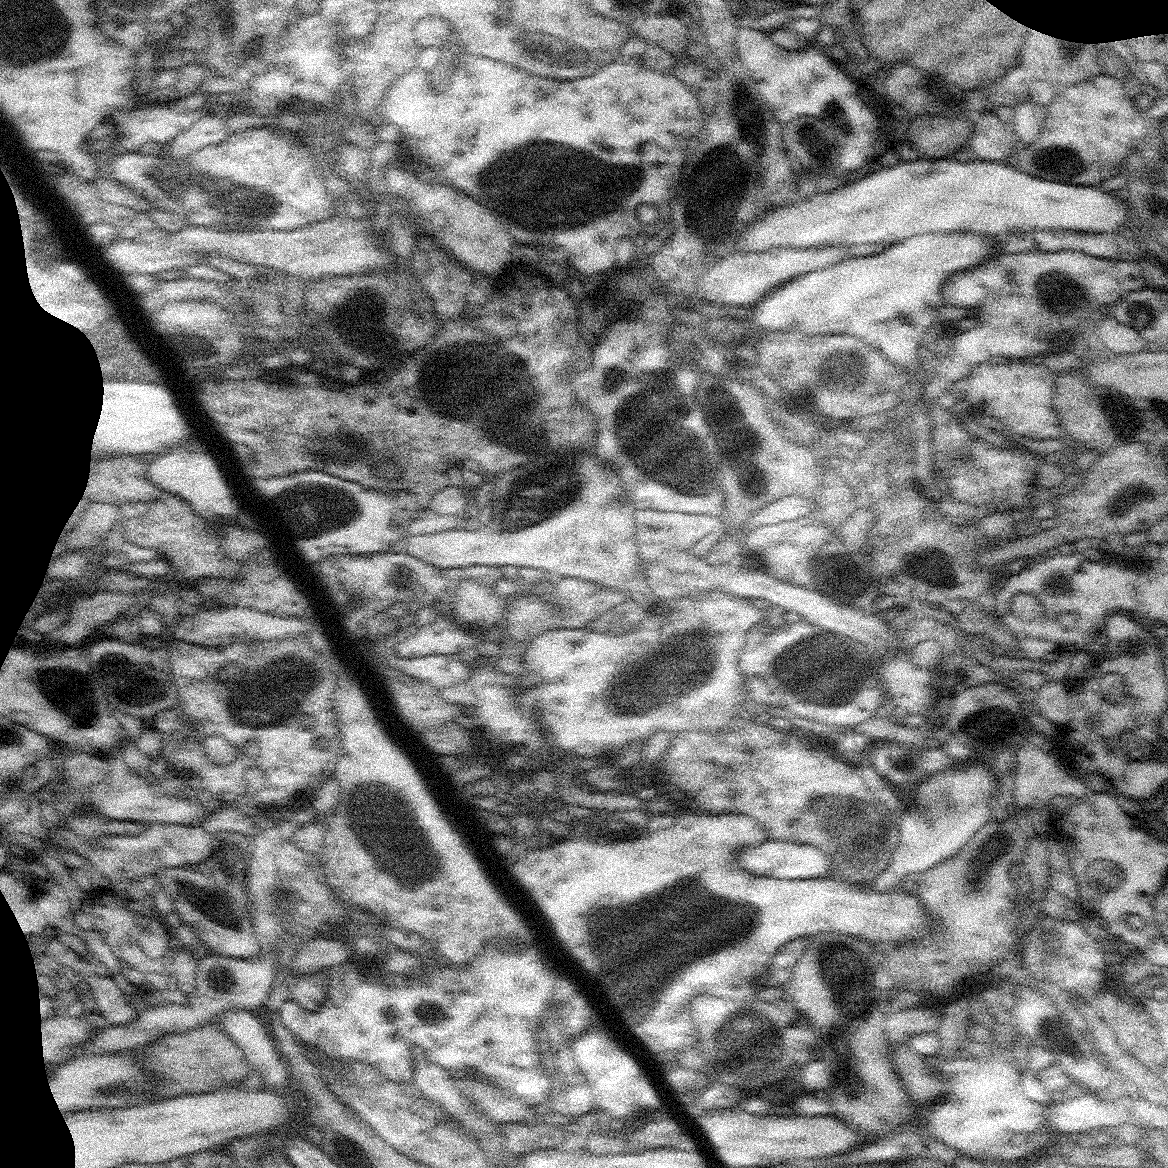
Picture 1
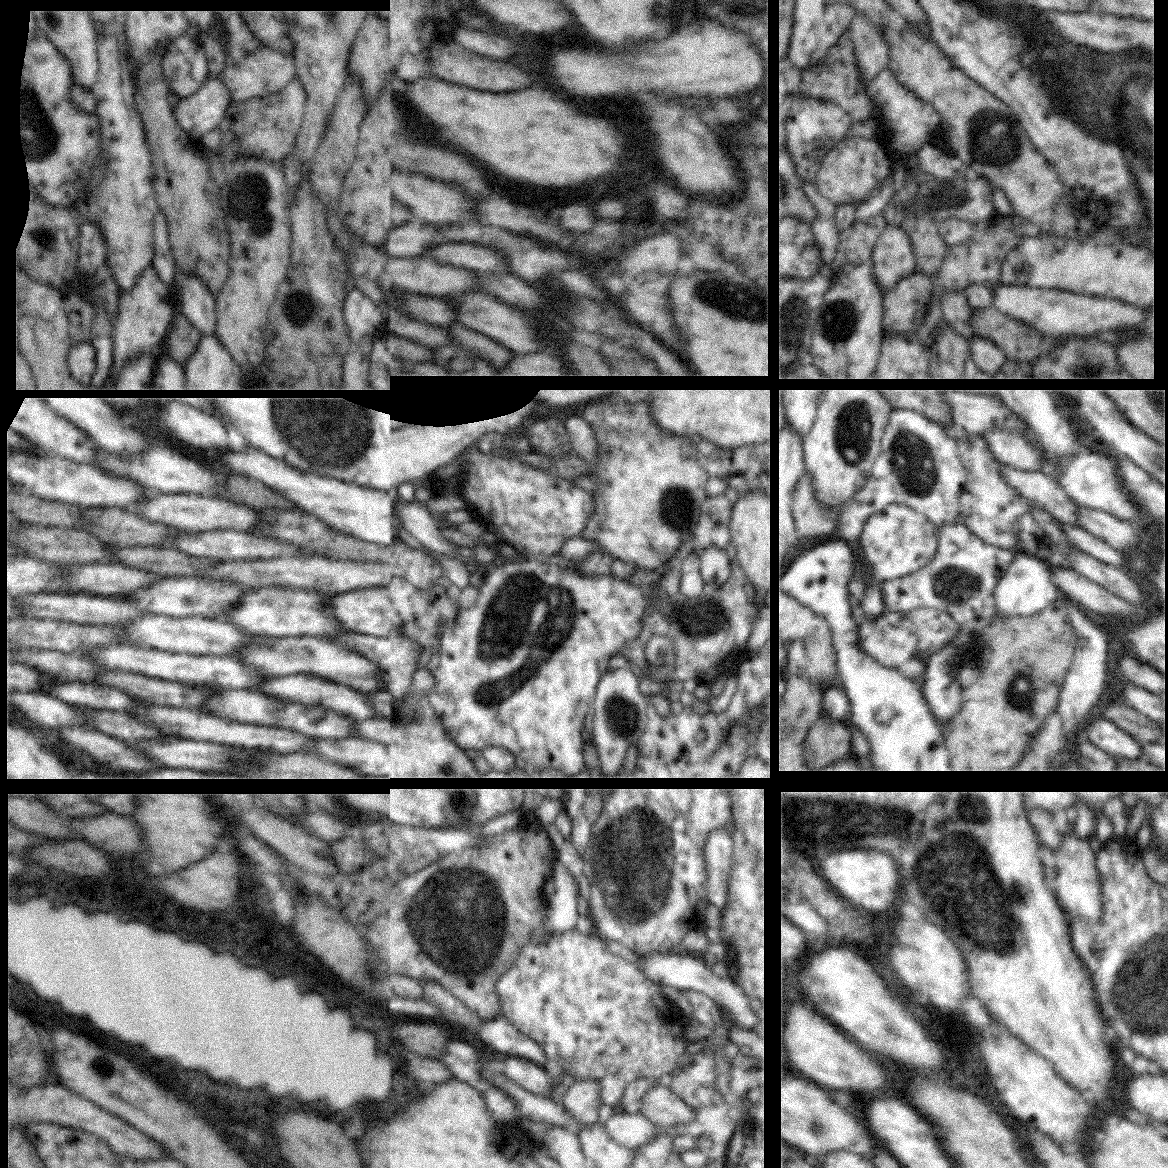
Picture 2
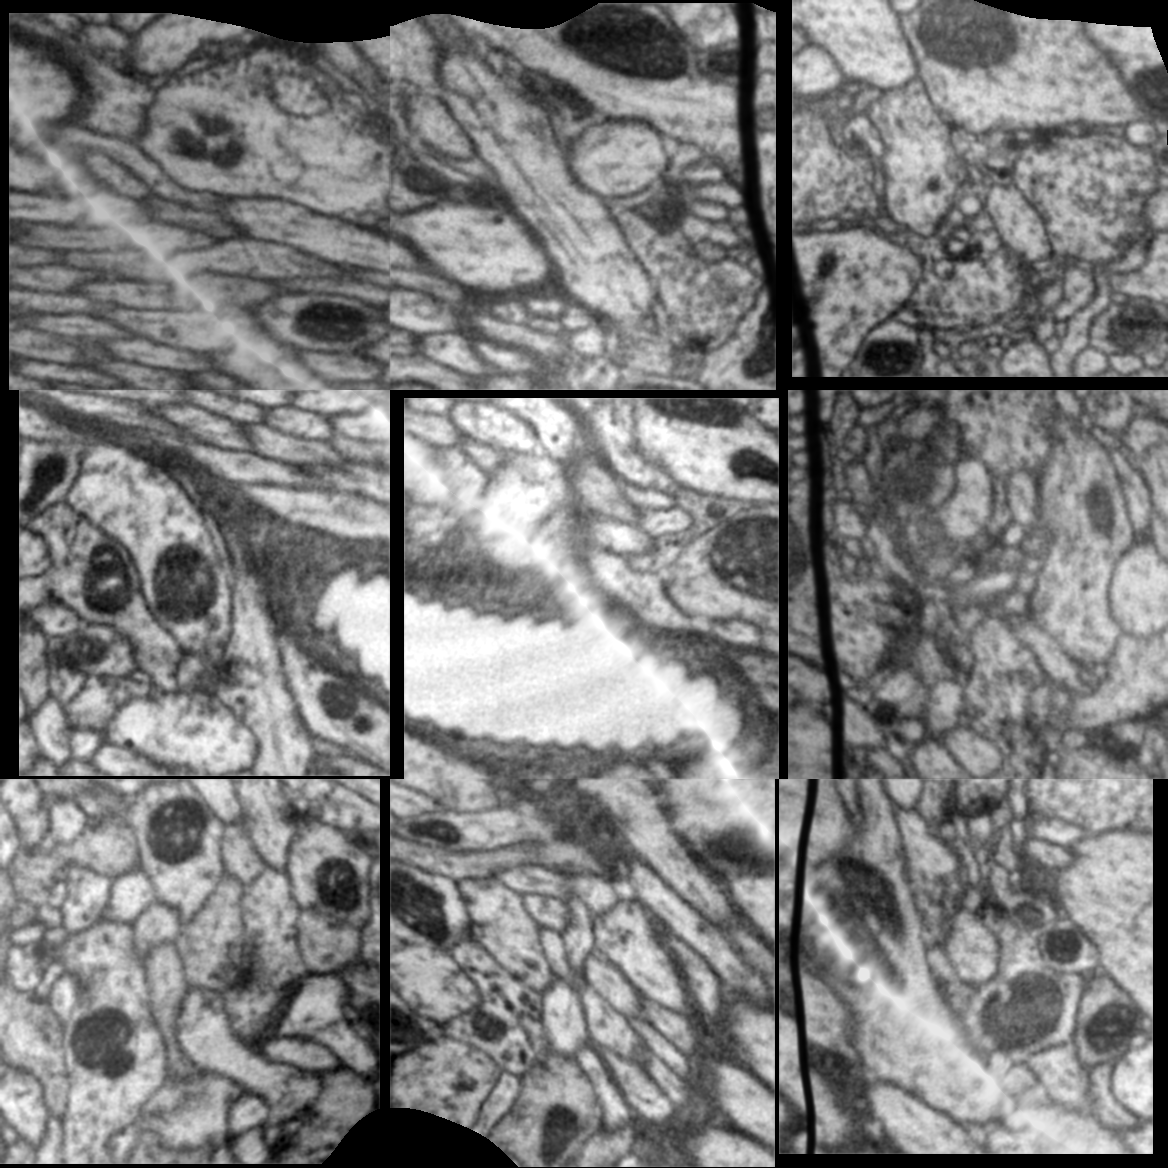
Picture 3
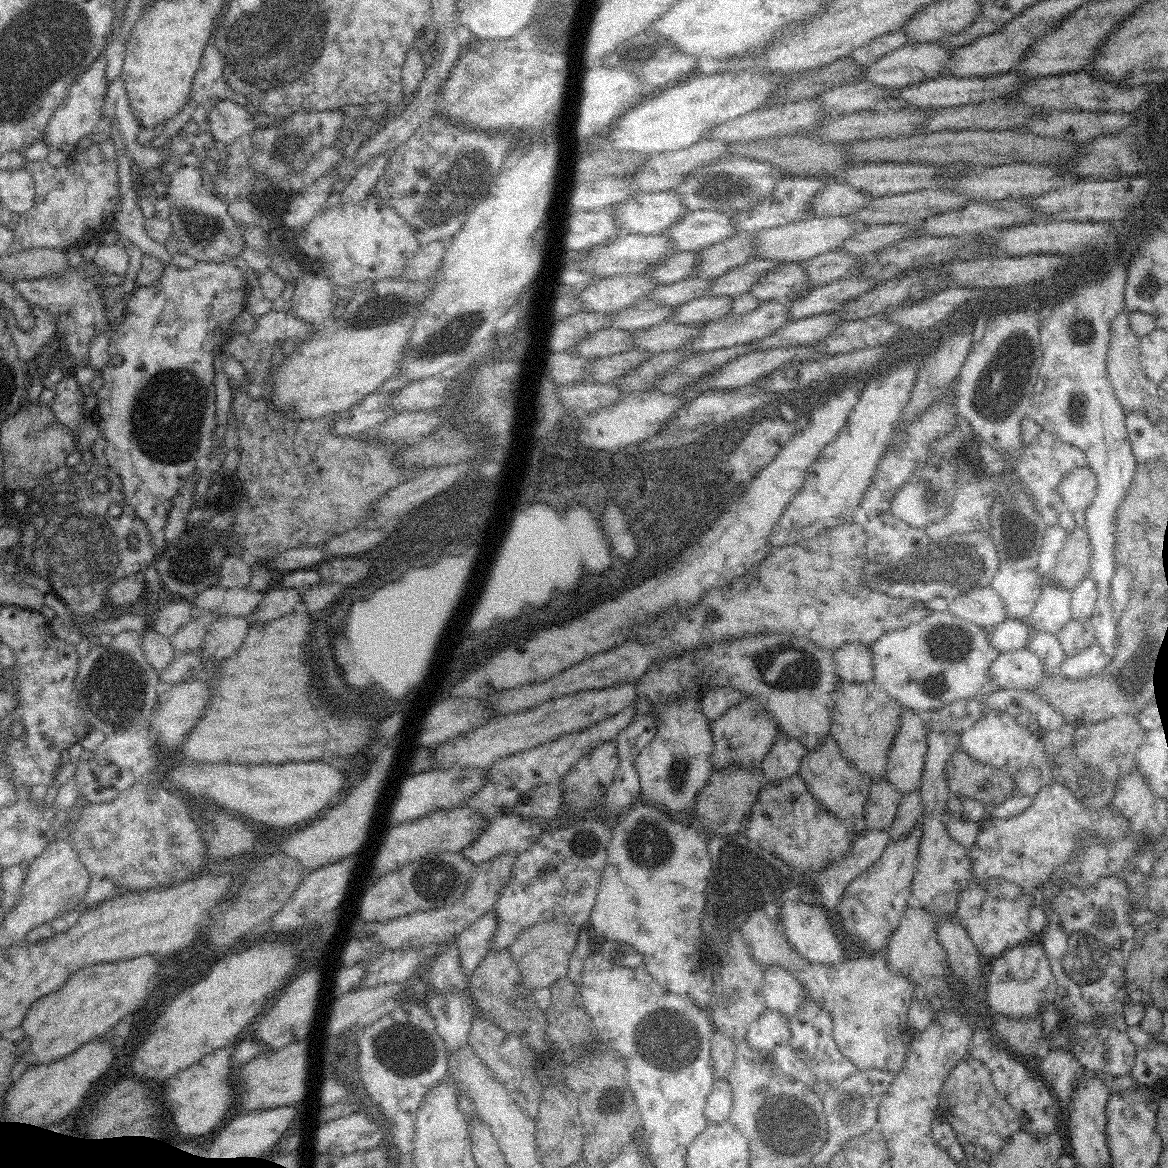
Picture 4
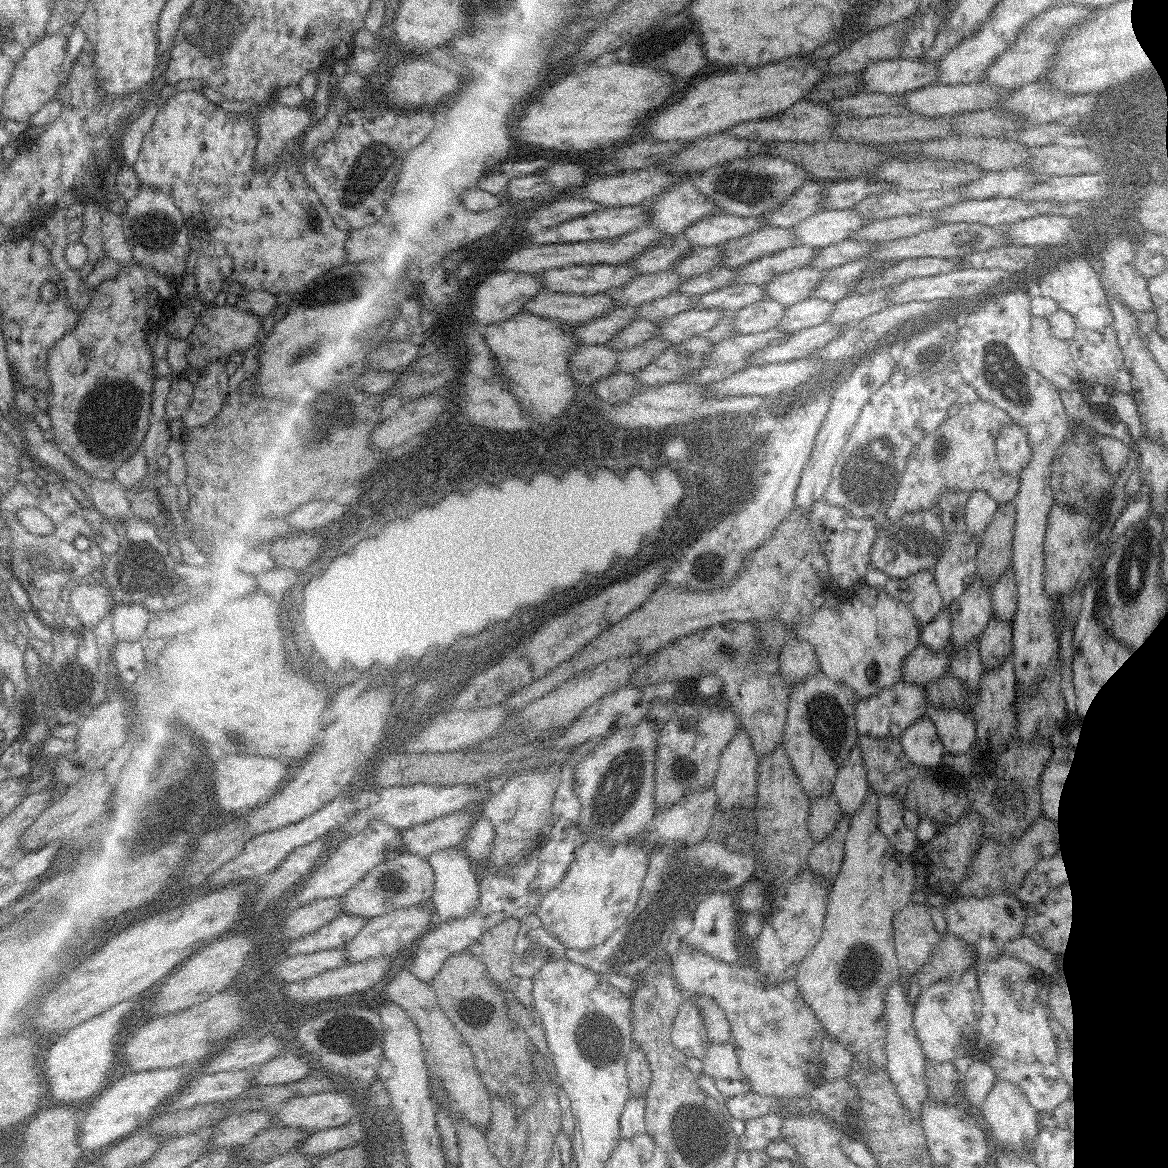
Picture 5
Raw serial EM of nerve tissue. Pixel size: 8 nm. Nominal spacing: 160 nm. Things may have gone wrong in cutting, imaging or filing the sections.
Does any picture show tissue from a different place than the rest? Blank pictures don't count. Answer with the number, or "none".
1

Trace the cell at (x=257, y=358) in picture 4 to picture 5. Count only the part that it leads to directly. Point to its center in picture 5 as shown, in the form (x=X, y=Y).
(x=218, y=331)

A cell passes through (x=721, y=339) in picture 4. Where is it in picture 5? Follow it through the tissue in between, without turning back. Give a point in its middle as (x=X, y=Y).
(x=759, y=317)

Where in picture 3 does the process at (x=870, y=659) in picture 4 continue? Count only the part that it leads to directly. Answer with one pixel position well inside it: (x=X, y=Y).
(x=213, y=785)

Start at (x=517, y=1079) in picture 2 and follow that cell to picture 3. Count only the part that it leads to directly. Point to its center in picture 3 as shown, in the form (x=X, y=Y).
(x=850, y=722)

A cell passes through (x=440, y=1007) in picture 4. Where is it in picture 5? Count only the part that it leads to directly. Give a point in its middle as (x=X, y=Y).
(x=404, y=1071)

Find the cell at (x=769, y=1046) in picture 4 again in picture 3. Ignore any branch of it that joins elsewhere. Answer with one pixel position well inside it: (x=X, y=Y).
(x=203, y=1034)

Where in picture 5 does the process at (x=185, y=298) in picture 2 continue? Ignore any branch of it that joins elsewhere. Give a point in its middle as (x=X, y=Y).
(x=948, y=1015)

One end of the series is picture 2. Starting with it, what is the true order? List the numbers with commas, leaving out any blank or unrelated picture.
2, 3, 5, 4

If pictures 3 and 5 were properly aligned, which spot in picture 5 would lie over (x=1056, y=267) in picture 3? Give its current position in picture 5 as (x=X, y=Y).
(x=5, y=125)

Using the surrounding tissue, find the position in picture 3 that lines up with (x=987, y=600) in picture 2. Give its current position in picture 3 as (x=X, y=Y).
(x=517, y=1052)

